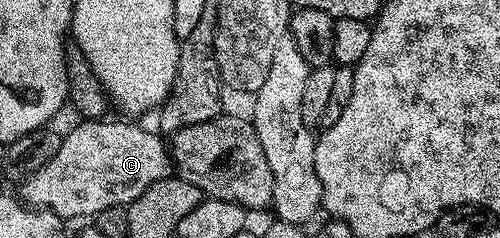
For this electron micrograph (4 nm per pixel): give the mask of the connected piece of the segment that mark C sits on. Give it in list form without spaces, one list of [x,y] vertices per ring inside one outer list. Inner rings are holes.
[[[79,120],[79,125],[70,134],[67,132],[63,136],[60,151],[56,151],[56,155],[52,155],[52,159],[48,159],[48,163],[44,163],[40,171],[21,182],[21,200],[35,209],[51,209],[56,216],[63,219],[93,218],[108,207],[130,205],[141,193],[148,191],[152,183],[171,176],[170,151],[167,142],[157,132],[149,133],[148,130],[141,129],[138,125],[129,125],[126,121],[108,120]]]

